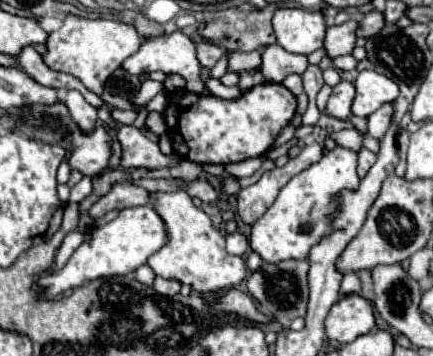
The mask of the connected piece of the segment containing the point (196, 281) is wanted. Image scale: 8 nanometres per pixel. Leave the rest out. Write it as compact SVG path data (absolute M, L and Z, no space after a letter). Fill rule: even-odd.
M185 192L153 194L151 204L167 224L169 234L169 244L157 250L147 262L157 276L175 278L181 284L191 286L191 290L199 294L235 288L245 278L247 266L243 258L227 254L225 236L213 228L211 218L201 208L197 208Z

